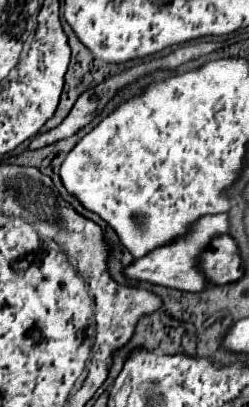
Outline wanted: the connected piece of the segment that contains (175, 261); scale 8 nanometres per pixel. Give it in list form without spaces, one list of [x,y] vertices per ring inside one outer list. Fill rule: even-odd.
[[[206,214],[204,218],[198,218],[188,228],[188,234],[184,234],[180,240],[172,240],[170,244],[158,246],[152,252],[148,252],[146,256],[124,266],[124,276],[132,278],[132,280],[140,280],[140,282],[176,288],[176,290],[188,290],[188,292],[204,290],[208,286],[208,282],[204,280],[204,276],[200,276],[200,270],[196,268],[196,252],[200,252],[200,248],[204,248],[204,244],[208,244],[208,240],[212,240],[212,236],[220,236],[226,232],[228,232],[226,214],[212,214],[212,216]]]

